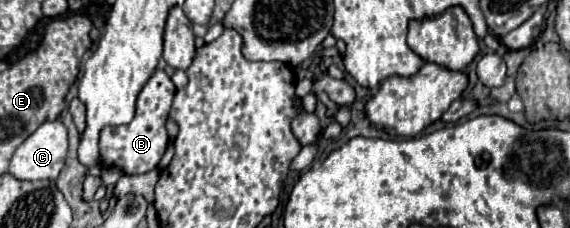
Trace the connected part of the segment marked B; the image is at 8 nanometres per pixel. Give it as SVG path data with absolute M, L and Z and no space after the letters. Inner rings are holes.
M156 70L138 96L134 120L126 126L102 130L102 136L100 136L102 162L108 166L120 166L126 174L142 174L142 172L154 170L160 158L164 156L164 150L168 144L166 118L170 114L174 94L176 94L176 86L172 84L170 76L164 70Z

